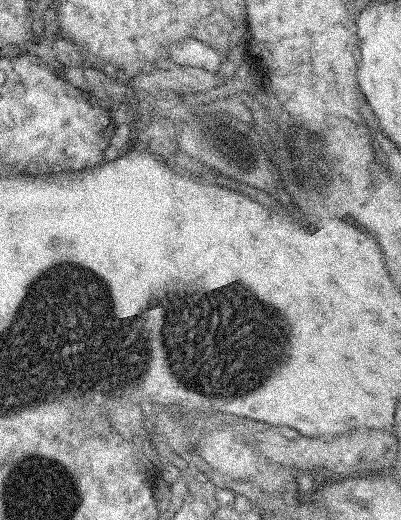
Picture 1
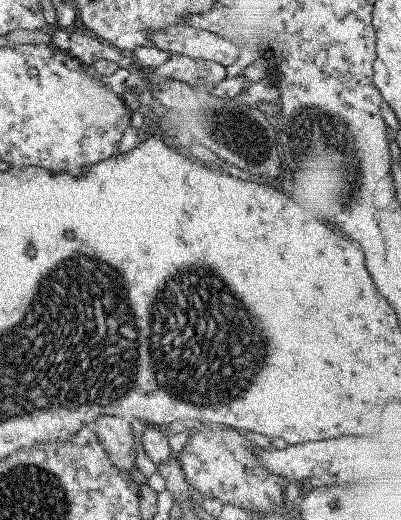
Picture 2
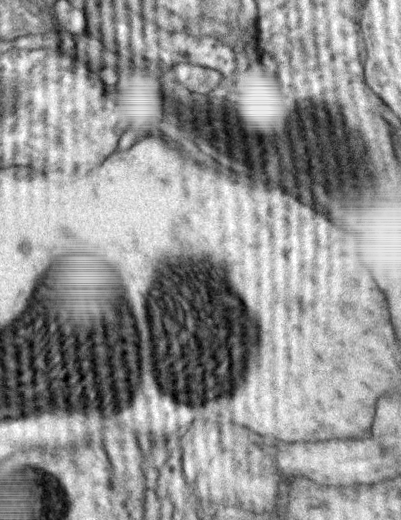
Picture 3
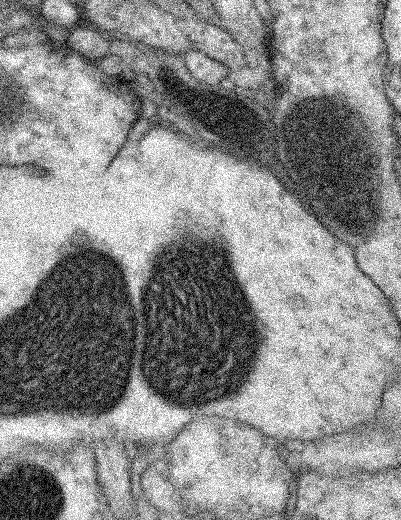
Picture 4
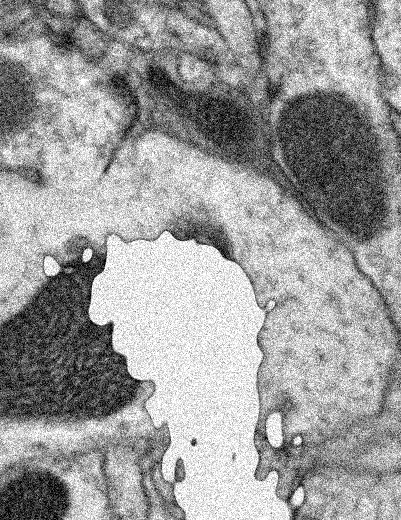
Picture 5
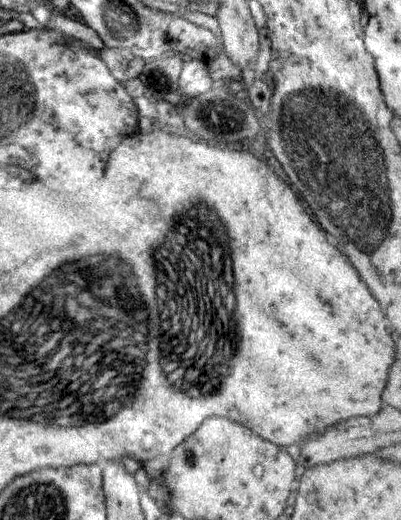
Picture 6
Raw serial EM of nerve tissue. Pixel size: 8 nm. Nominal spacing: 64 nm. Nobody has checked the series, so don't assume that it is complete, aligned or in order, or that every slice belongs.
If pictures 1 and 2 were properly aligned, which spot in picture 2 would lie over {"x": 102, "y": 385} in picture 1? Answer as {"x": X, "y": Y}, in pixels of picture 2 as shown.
{"x": 88, "y": 393}

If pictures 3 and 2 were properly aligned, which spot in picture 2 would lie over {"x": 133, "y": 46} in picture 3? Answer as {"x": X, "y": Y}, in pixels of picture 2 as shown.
{"x": 129, "y": 34}

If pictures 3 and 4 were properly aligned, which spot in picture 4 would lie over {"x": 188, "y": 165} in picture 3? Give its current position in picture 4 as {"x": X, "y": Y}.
{"x": 192, "y": 154}

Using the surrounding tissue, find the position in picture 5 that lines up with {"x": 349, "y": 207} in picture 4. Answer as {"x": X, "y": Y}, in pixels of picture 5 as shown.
{"x": 351, "y": 202}

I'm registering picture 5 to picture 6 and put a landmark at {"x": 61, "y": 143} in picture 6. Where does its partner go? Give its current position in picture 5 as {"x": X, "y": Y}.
{"x": 65, "y": 142}

